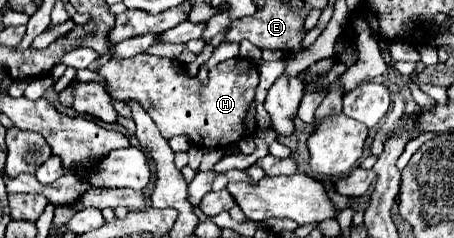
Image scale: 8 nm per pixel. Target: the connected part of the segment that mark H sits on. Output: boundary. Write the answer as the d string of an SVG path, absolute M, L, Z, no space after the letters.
M136 54L132 58L110 58L96 70L118 102L136 100L154 120L160 134L170 140L184 134L198 148L228 148L244 138L244 118L248 116L258 86L258 68L246 58L230 58L210 70L208 84L190 78L180 60Z

